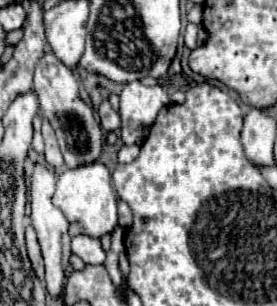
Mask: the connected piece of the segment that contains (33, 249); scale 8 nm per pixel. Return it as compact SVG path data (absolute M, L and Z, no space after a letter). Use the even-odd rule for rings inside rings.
M27 226L25 240L27 240L27 252L29 252L29 260L33 264L33 270L35 270L37 278L43 280L43 258L41 258L41 250L39 250L39 242L37 242L33 226Z

